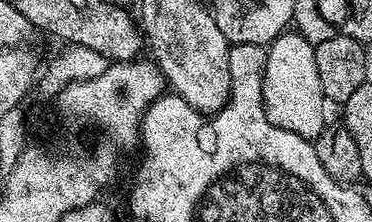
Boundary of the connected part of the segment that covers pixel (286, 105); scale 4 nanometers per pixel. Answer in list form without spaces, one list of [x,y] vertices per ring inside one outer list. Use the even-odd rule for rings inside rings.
[[[283,32],[267,47],[268,59],[264,69],[264,111],[278,128],[286,128],[298,136],[315,140],[326,125],[326,99],[318,80],[316,47],[298,32]]]

